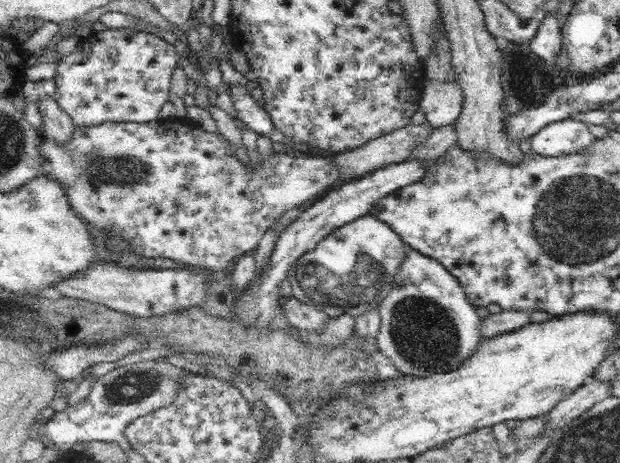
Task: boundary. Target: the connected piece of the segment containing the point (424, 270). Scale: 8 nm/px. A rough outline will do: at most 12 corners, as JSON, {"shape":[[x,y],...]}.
{"shape":[[410,246],[378,307],[380,352],[406,374],[456,366],[481,318]]}

